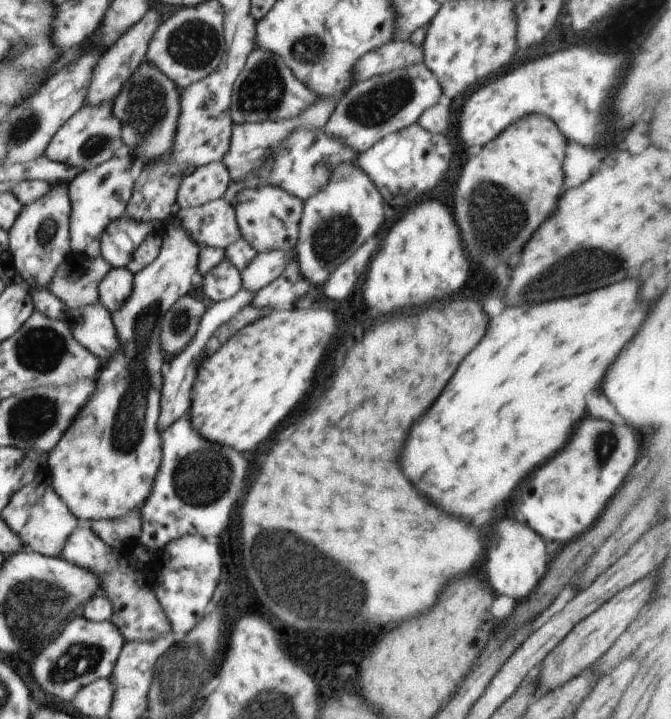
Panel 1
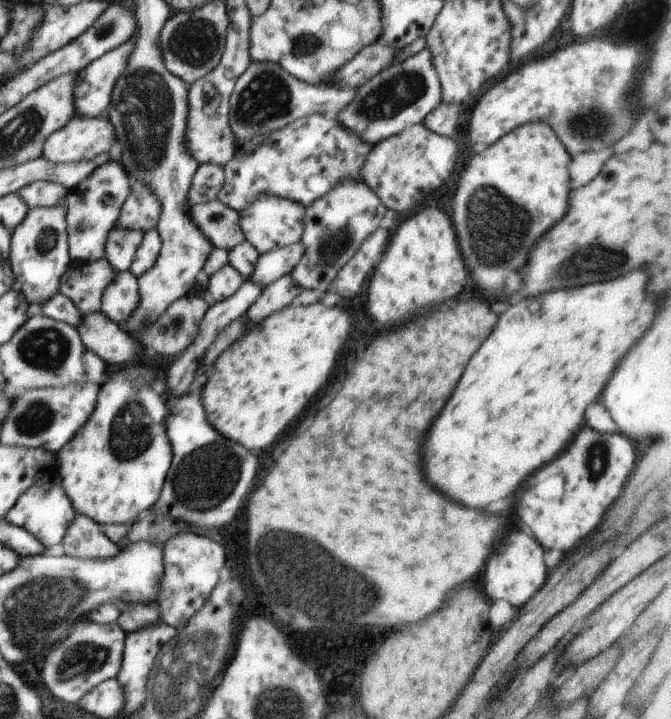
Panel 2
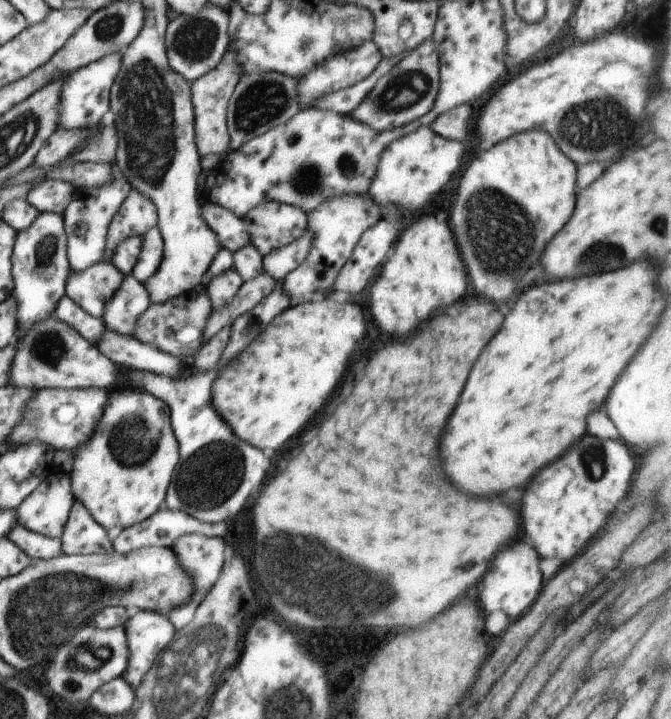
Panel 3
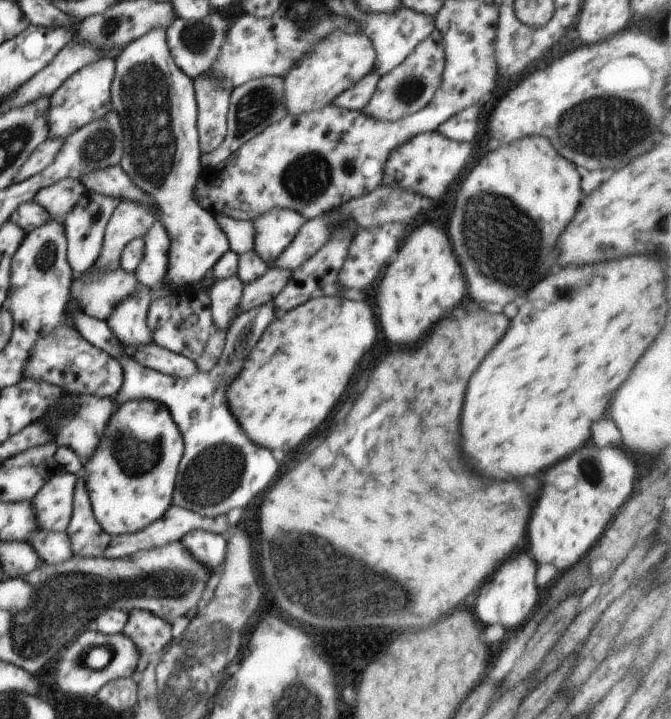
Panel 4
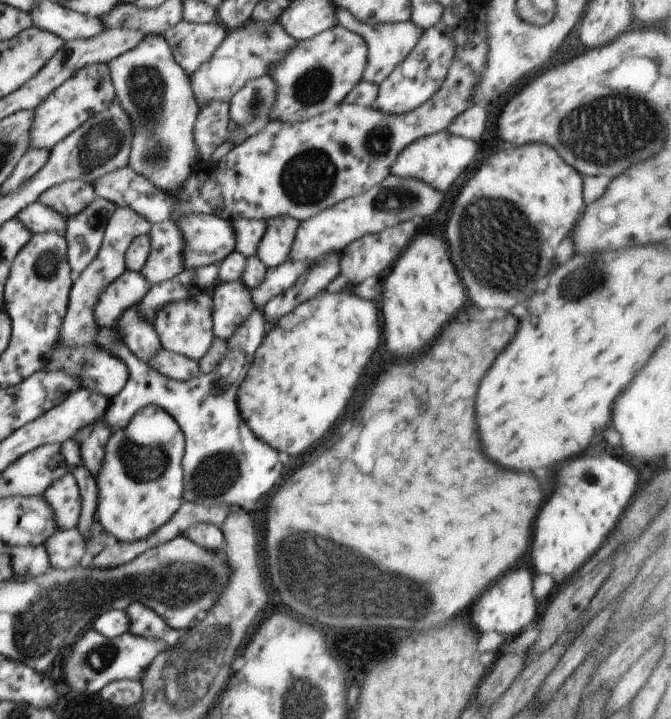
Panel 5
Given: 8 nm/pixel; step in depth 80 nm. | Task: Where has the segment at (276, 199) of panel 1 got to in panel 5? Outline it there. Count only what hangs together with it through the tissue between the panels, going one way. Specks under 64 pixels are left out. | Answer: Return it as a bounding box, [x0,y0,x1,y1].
[257,216,299,268]

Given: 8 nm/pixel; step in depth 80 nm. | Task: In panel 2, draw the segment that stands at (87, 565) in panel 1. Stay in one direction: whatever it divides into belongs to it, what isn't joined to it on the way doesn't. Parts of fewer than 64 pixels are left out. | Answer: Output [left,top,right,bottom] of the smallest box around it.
[62,512,162,634]

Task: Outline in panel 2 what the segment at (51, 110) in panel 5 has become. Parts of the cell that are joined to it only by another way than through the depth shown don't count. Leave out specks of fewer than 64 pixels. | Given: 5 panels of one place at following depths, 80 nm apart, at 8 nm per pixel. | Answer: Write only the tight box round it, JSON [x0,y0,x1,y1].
[75,34,137,117]

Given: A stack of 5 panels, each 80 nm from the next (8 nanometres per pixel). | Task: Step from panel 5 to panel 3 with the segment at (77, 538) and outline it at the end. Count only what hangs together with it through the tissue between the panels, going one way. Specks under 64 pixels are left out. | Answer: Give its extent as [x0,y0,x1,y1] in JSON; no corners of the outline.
[7,525,63,560]

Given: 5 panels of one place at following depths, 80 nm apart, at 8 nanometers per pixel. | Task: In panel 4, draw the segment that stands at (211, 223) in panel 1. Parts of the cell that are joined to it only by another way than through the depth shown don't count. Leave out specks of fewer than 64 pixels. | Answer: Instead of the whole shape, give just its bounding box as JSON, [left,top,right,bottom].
[213,214,255,256]

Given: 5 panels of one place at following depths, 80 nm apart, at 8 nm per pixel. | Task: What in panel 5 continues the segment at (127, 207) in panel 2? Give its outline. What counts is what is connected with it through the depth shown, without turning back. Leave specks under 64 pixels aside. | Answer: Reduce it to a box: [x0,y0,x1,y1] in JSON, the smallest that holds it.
[59,207,151,347]

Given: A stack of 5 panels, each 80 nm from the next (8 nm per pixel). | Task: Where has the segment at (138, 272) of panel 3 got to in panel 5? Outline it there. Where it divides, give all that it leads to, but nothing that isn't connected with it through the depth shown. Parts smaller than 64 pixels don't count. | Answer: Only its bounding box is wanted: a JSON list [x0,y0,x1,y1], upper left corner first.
[140,220,185,286]

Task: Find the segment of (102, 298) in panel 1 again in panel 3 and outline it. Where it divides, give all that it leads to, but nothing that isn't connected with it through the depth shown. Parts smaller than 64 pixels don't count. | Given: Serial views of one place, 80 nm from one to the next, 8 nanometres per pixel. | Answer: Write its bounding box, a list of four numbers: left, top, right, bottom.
[103,275,150,336]

